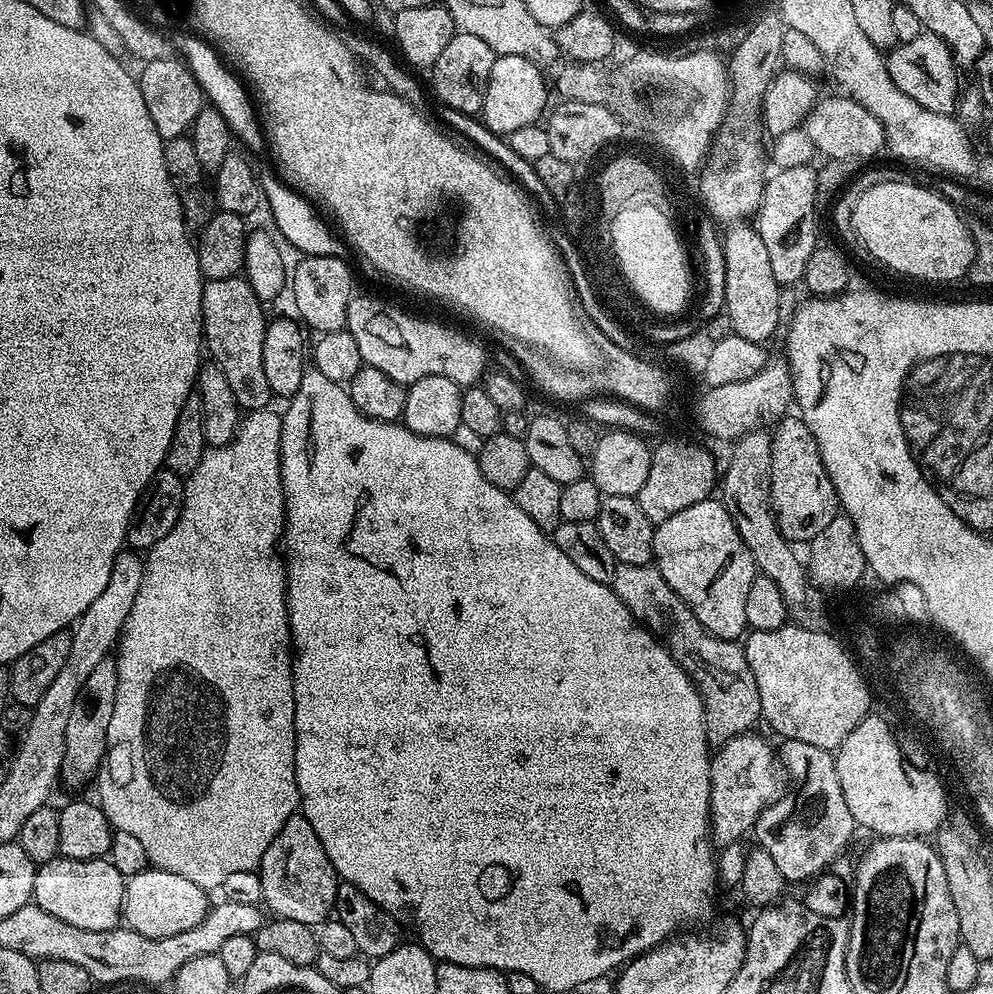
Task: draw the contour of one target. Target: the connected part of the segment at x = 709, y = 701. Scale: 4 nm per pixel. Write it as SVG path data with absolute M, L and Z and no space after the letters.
M655 563L642 566L617 564L610 587L630 610L632 617L639 620L667 648L691 678L704 703L709 745L726 744L735 736L753 731L757 727L755 724L761 723L758 682L754 682L754 670L750 670L743 643L723 640L707 632L690 606L686 606L686 602L674 594L670 582L662 578Z

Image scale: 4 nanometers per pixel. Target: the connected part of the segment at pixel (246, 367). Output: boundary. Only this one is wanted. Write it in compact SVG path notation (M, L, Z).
M243 275L210 280L204 285L202 318L206 348L209 353L212 351L211 359L226 374L230 390L234 390L234 398L244 410L267 408L274 400L270 382L266 382L266 370L262 370L262 342L268 329L264 308Z

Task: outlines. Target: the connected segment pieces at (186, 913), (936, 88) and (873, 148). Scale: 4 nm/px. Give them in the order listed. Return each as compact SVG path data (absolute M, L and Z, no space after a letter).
M149 866L143 872L127 877L124 885L124 911L122 920L132 931L146 938L170 938L186 930L194 930L210 907L209 893L194 886L182 874L170 874L166 870Z
M923 31L913 41L897 43L887 53L886 63L890 78L904 94L910 94L920 106L935 112L955 113L962 95L961 73L956 67L956 57L933 32Z
M847 95L828 96L817 99L812 109L806 113L802 127L810 138L810 142L816 146L816 151L821 157L829 161L855 162L854 160L868 160L876 156L885 147L884 127L866 106L862 106L857 100Z

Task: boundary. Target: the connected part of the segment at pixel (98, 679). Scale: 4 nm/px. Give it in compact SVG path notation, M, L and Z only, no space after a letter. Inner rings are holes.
M112 658L99 662L82 685L81 693L74 702L70 720L65 730L65 754L61 760L59 783L68 788L84 788L97 779L102 761L108 751L108 727L110 714L114 714L114 698L118 692L118 670Z

